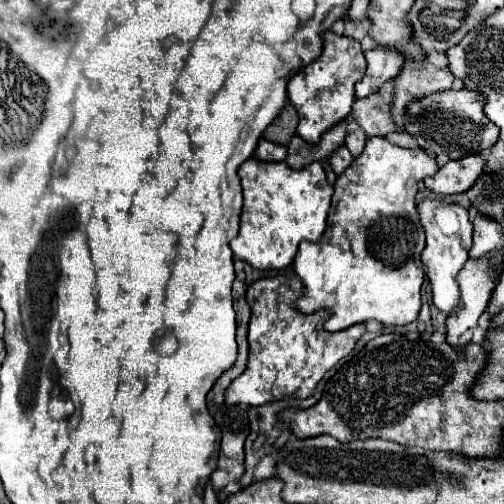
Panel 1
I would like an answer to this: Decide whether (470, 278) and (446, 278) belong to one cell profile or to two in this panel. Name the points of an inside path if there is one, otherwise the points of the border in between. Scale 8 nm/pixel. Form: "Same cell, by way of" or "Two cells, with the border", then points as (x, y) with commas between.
Two cells, with the border (447, 315), (457, 311), (460, 305), (461, 294), (457, 277), (461, 274), (466, 262), (469, 261)

